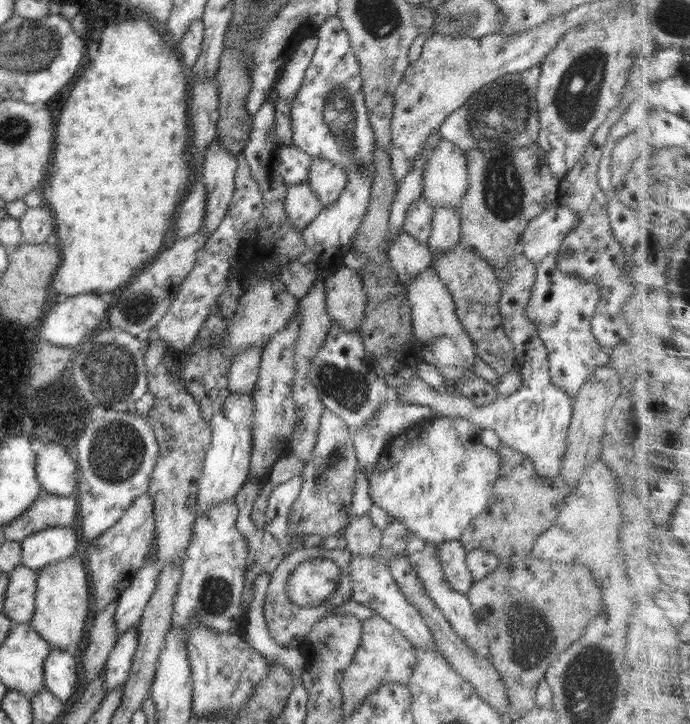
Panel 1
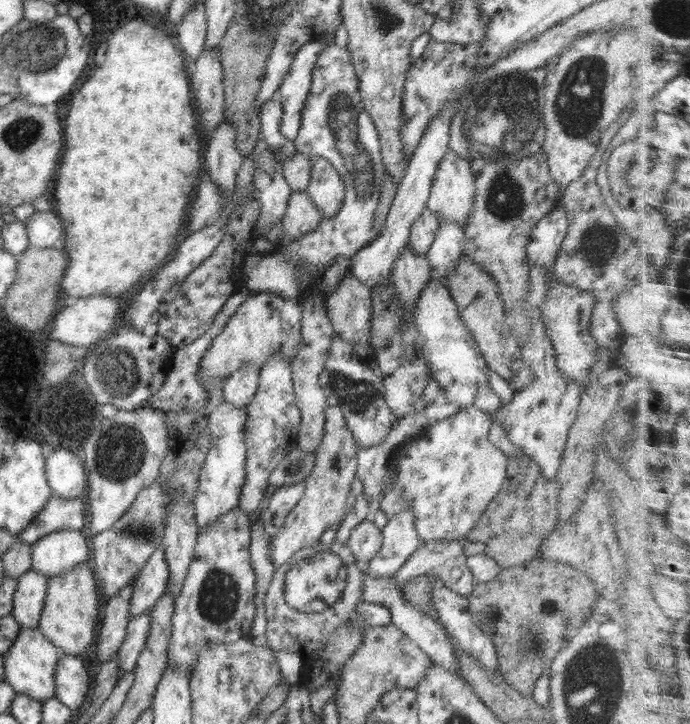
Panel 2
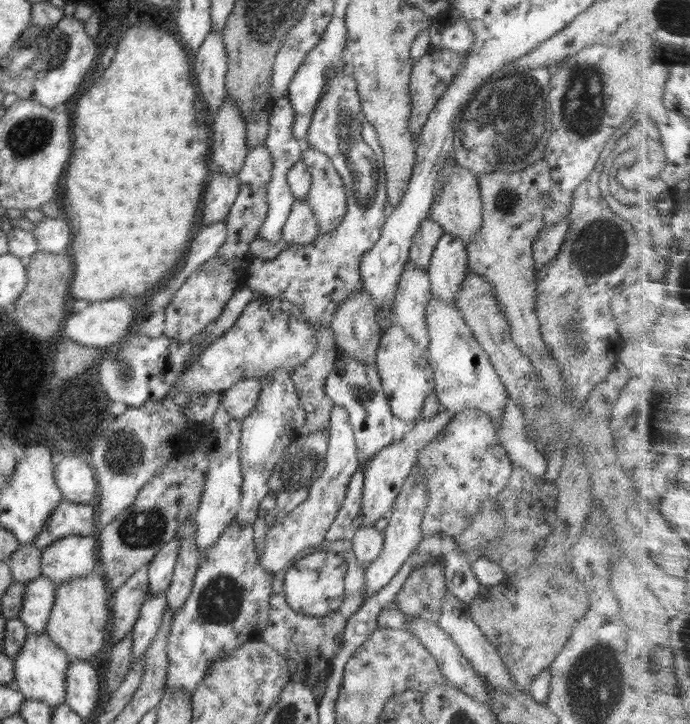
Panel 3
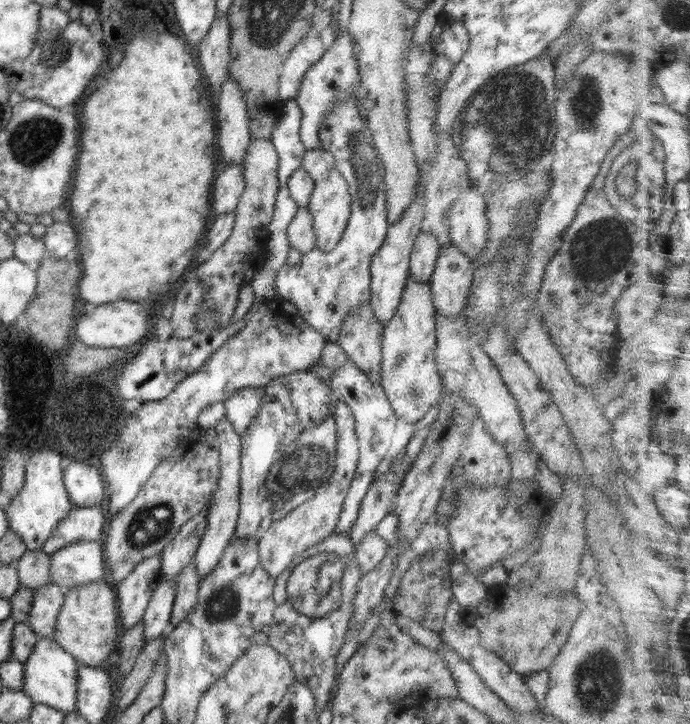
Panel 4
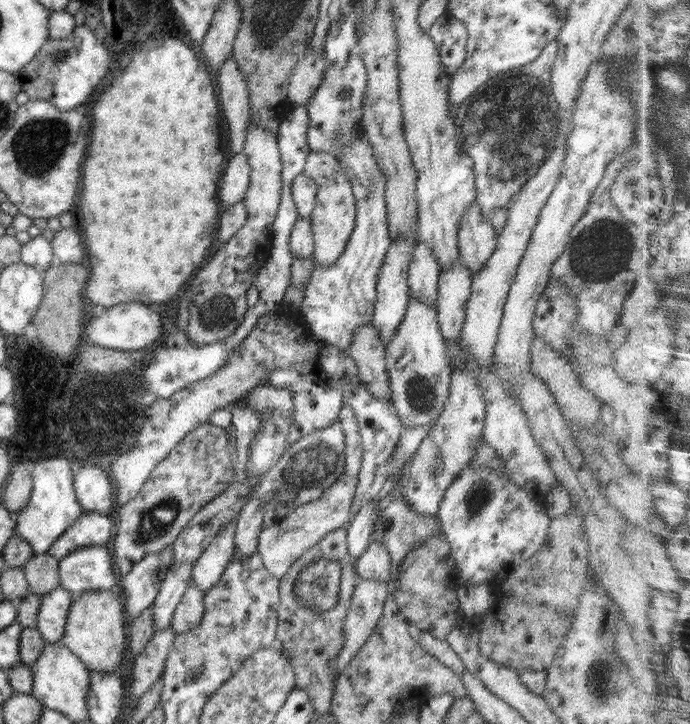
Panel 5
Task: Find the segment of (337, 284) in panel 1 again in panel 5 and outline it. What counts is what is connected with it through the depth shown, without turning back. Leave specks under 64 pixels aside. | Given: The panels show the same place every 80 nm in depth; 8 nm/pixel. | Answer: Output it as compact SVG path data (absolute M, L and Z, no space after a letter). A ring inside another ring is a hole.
M370 321L356 328L348 351L356 363L359 380L376 398L391 404L385 347Z

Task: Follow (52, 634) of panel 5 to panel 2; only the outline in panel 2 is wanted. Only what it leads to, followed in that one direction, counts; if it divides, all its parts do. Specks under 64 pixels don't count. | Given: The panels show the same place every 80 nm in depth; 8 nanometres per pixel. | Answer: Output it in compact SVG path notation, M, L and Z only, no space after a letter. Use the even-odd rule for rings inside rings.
M34 570L18 578L11 616L22 627L37 628L40 624L44 600L48 596L48 580L50 578Z

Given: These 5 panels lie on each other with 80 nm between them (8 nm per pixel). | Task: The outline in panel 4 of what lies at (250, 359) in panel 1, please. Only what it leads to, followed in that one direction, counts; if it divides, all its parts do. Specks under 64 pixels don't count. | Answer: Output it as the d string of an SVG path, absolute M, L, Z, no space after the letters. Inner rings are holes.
M244 387L223 402L225 417L233 424L241 438L258 414L264 391L264 388Z

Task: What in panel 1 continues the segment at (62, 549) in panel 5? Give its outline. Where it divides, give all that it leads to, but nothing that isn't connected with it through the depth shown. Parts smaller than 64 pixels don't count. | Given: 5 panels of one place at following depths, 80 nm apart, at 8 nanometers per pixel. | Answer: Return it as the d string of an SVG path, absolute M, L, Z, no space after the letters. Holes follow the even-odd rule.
M40 491L35 501L18 518L4 525L6 541L22 542L26 536L48 528L76 528L77 497L65 497Z

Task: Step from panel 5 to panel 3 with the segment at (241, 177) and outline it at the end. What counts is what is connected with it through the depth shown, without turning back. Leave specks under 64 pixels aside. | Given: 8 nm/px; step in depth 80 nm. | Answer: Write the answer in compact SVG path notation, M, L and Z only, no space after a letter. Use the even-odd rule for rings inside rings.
M213 170L205 180L206 190L204 190L204 196L200 202L202 224L209 225L224 221L238 198L240 190L238 175L226 176Z

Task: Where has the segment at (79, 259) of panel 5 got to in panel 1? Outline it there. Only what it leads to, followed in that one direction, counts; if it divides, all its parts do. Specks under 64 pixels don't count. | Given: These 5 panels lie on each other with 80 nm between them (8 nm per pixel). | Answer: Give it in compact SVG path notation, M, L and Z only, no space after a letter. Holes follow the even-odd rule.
M47 206L28 207L19 225L24 243L51 243L55 238L55 220Z

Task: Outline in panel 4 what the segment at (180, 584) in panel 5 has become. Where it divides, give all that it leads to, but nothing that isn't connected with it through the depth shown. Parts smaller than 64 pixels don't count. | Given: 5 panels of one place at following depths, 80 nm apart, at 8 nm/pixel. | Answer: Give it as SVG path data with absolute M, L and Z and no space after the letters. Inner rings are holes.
M176 576L172 581L158 583L155 589L152 600L141 618L145 644L151 640L156 640L171 628L170 619L175 604L174 600L176 600L176 590L178 590Z

